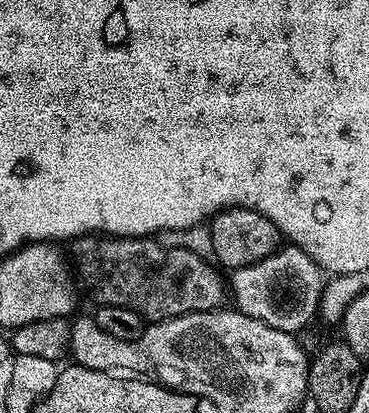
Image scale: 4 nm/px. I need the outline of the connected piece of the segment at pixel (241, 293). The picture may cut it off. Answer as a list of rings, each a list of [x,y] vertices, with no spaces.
[[[291,243],[277,248],[276,252],[258,263],[231,270],[230,273],[230,291],[236,295],[234,305],[239,312],[293,335],[306,328],[312,316],[317,316],[323,289],[320,266],[312,262],[306,251]]]

